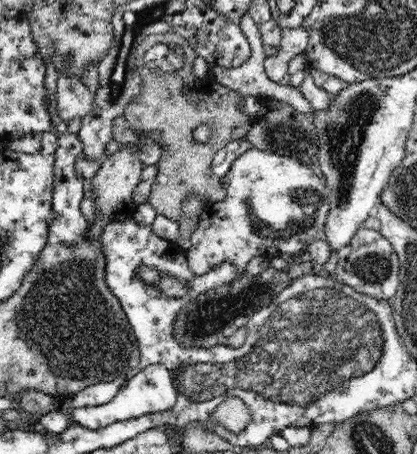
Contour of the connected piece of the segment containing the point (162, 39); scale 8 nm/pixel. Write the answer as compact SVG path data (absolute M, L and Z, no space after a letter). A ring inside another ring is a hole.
M176 32L152 33L146 35L136 50L137 71L142 77L138 96L126 105L123 116L130 129L149 136L152 130L159 130L157 142L165 151L156 162L156 177L152 183L149 203L170 220L178 221L182 216L182 204L191 194L196 194L205 203L222 202L226 189L222 181L211 171L214 155L231 140L244 139L252 128L253 119L240 107L240 93L222 86L211 71L203 77L192 74L196 53L191 44ZM156 44L177 44L184 51L184 67L174 73L158 73L145 65L145 55ZM205 124L211 127L212 136L206 143L192 137L192 130Z

